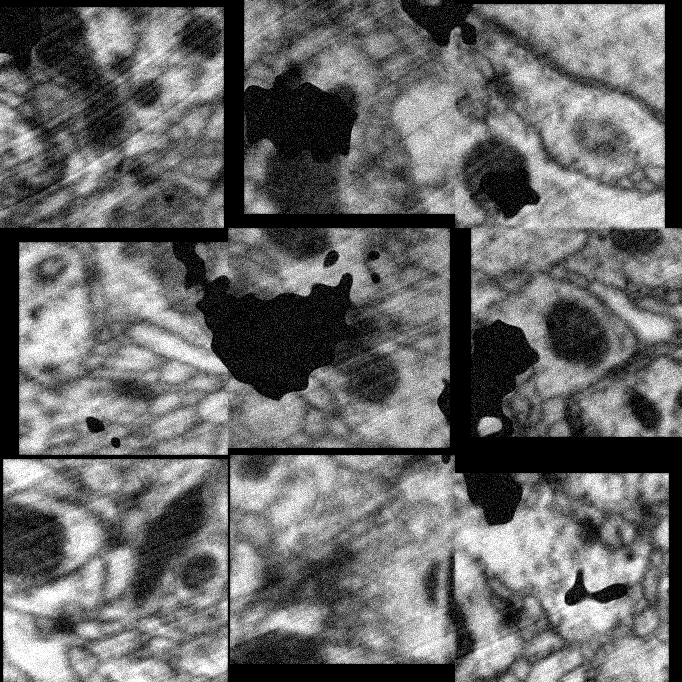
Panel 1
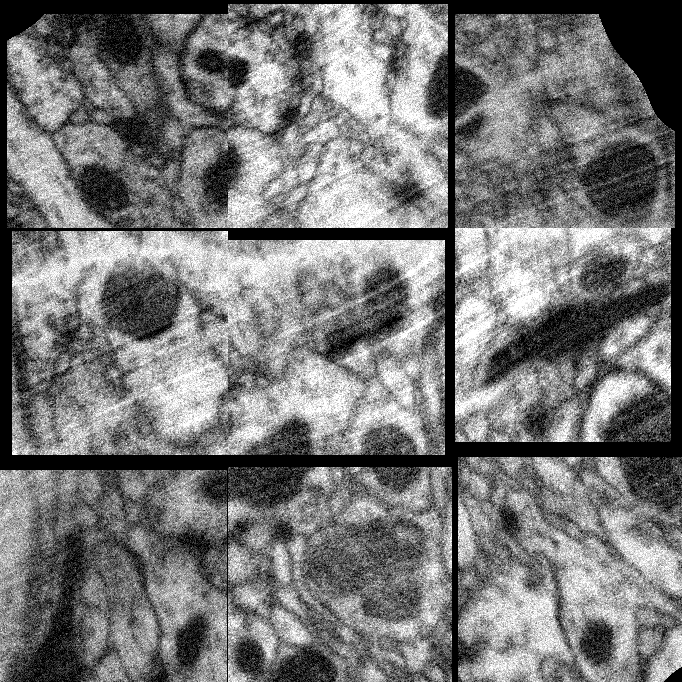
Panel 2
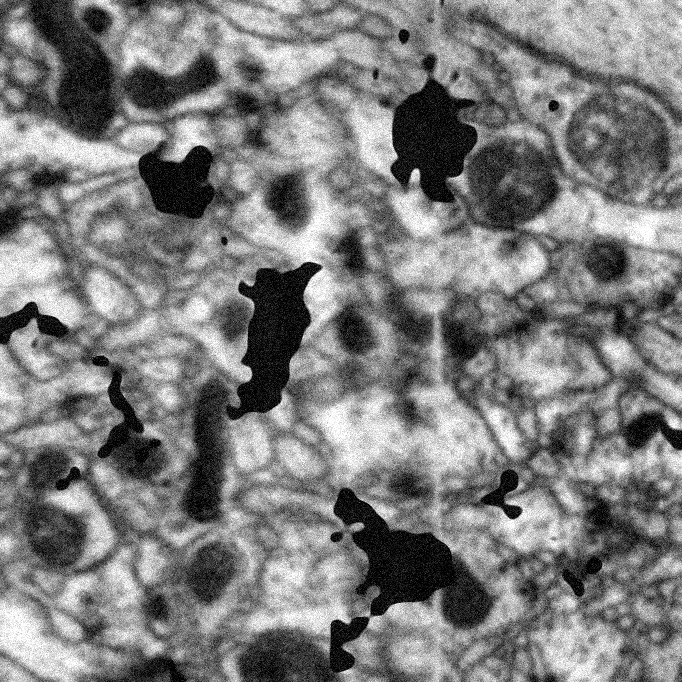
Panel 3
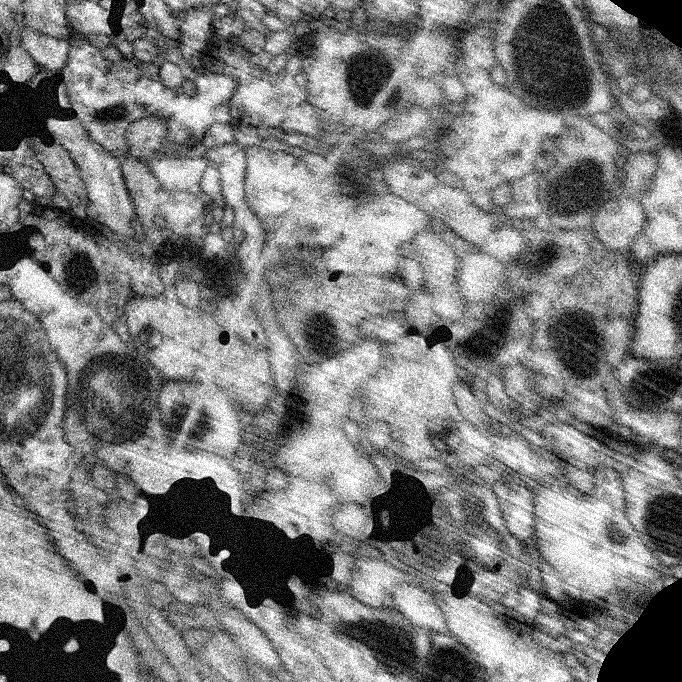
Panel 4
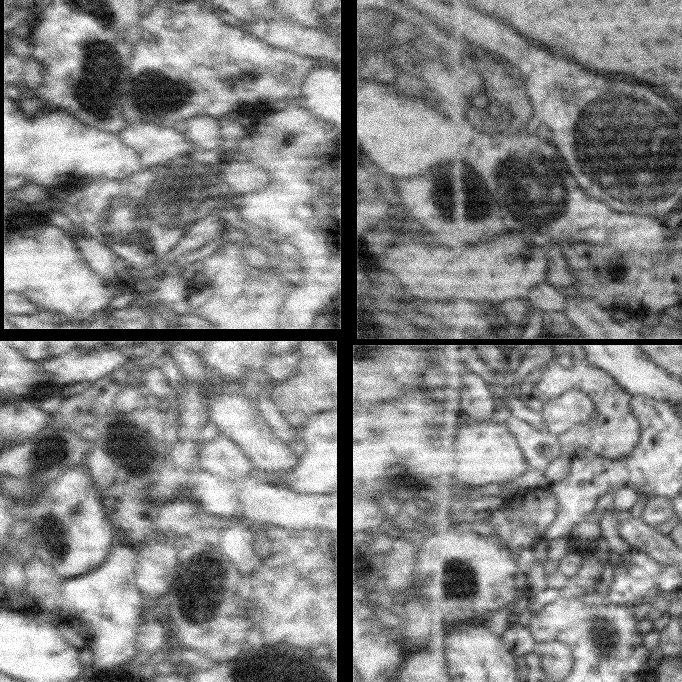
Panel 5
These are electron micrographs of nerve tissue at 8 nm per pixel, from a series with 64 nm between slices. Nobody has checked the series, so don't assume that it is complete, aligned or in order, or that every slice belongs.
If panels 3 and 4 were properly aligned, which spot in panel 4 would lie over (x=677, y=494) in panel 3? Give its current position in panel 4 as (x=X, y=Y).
(x=112, y=44)

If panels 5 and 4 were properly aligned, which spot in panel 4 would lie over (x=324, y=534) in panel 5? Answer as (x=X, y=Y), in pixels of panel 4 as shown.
(x=439, y=173)

